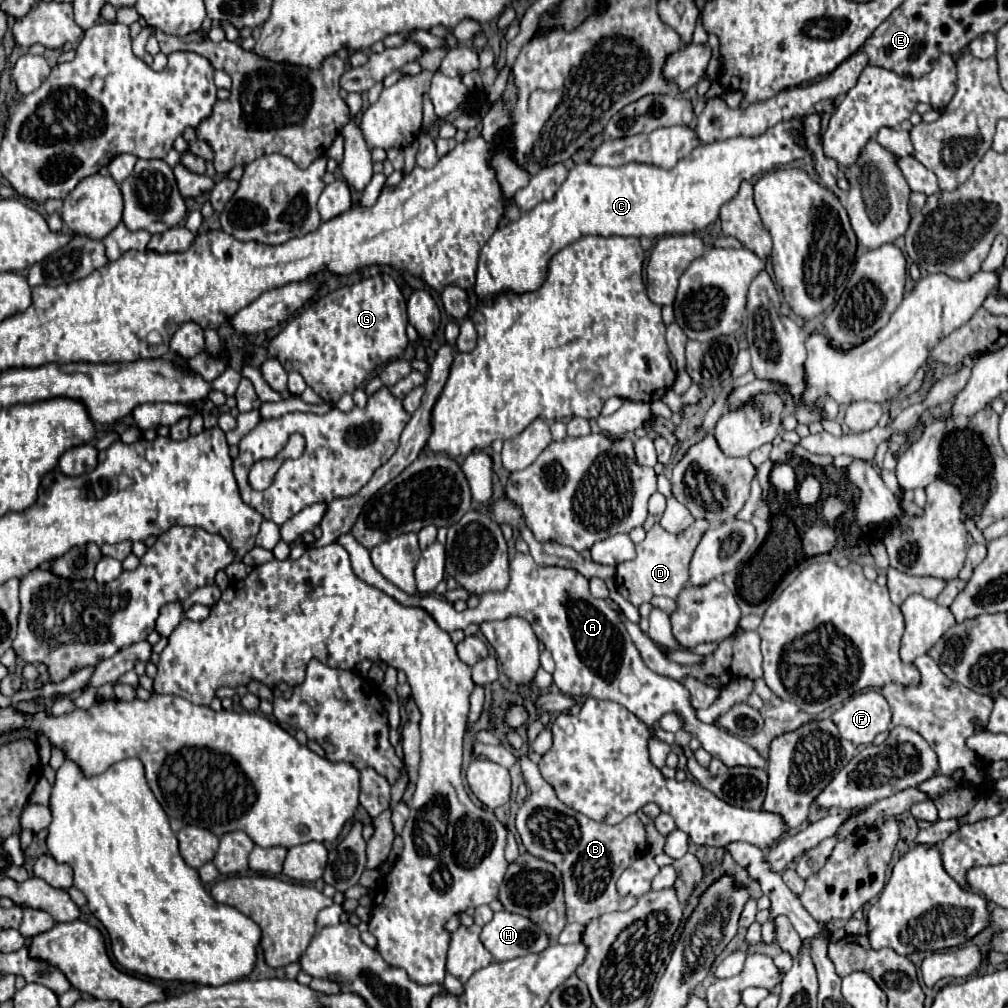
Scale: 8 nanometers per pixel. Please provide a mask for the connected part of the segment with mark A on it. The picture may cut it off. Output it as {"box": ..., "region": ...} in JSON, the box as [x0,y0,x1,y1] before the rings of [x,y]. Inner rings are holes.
{"box":[338,533,766,767],"region":[[[350,533],[344,537],[338,537],[338,543],[348,551],[352,569],[356,577],[360,577],[364,583],[380,589],[400,605],[408,607],[420,607],[424,609],[444,631],[452,633],[456,629],[466,629],[470,623],[484,623],[518,615],[524,617],[538,641],[544,643],[544,647],[552,653],[556,671],[554,671],[554,685],[570,697],[596,697],[596,699],[610,699],[620,705],[624,705],[628,711],[636,713],[648,727],[654,727],[656,721],[666,713],[676,713],[682,717],[684,725],[682,729],[694,737],[698,737],[702,749],[706,749],[712,757],[720,759],[726,767],[746,765],[746,767],[766,767],[766,761],[744,741],[736,739],[728,731],[724,731],[718,725],[706,725],[696,717],[696,709],[690,705],[690,693],[688,689],[670,677],[658,675],[652,669],[648,669],[640,657],[640,651],[636,645],[632,645],[632,639],[628,637],[628,631],[624,623],[620,621],[618,613],[604,601],[590,595],[590,581],[576,573],[574,569],[564,567],[544,567],[534,563],[530,553],[516,553],[516,557],[510,561],[510,585],[504,593],[486,593],[480,597],[476,609],[466,609],[458,613],[446,599],[434,597],[434,595],[408,595],[400,591],[396,585],[392,585],[388,579],[384,579],[370,561],[370,551],[364,549]],[[626,675],[636,675],[640,681],[640,689],[634,695],[626,695],[620,689],[620,681]]]}

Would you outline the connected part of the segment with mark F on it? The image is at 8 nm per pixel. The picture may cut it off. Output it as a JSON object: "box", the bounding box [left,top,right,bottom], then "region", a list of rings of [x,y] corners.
{"box":[832,689,890,745],"region":[[[870,689],[852,697],[838,711],[834,711],[832,721],[844,739],[854,745],[868,745],[878,733],[890,729],[888,701],[880,691]]]}

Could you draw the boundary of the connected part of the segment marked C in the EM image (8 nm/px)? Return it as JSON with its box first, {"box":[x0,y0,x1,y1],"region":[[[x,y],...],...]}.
{"box":[476,117,810,303],"region":[[[802,117],[792,121],[782,121],[768,129],[764,135],[758,137],[734,137],[724,141],[714,141],[708,145],[696,147],[686,159],[680,159],[678,165],[668,171],[654,165],[644,163],[628,163],[620,167],[596,167],[592,163],[578,163],[574,169],[570,169],[568,179],[560,185],[556,191],[556,197],[552,201],[538,203],[532,211],[524,213],[518,221],[512,221],[504,227],[498,227],[494,235],[488,239],[488,243],[480,251],[478,271],[476,271],[476,295],[484,303],[492,303],[492,299],[500,293],[512,291],[512,293],[532,293],[540,289],[544,283],[544,277],[548,275],[550,259],[582,235],[622,235],[622,237],[662,237],[662,235],[676,235],[676,233],[696,233],[712,225],[718,215],[720,207],[736,197],[740,183],[750,181],[754,175],[768,173],[778,165],[788,165],[796,159],[802,159],[804,155],[810,155],[808,145],[804,145],[802,133],[798,127],[802,127]]]}

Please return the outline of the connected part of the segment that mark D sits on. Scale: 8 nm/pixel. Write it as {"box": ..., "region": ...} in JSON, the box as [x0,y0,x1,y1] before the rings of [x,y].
{"box":[616,519,708,607],"region":[[[700,519],[694,521],[684,533],[672,535],[660,525],[654,525],[642,543],[636,545],[636,559],[624,561],[616,567],[616,589],[618,593],[628,599],[634,607],[640,607],[642,603],[650,601],[656,595],[666,595],[676,599],[682,587],[688,583],[688,563],[692,559],[692,553],[702,539],[704,531],[708,529],[708,521]]]}

